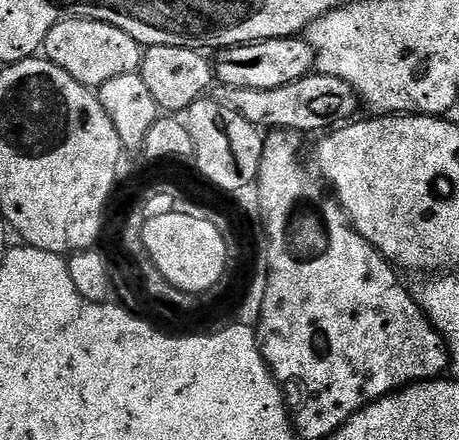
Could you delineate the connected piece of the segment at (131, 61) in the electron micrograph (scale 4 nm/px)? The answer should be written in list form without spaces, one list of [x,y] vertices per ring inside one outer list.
[[[63,18],[48,32],[44,47],[46,61],[64,68],[81,86],[91,88],[108,84],[116,76],[139,73],[143,53],[143,47],[128,32],[95,18]]]

